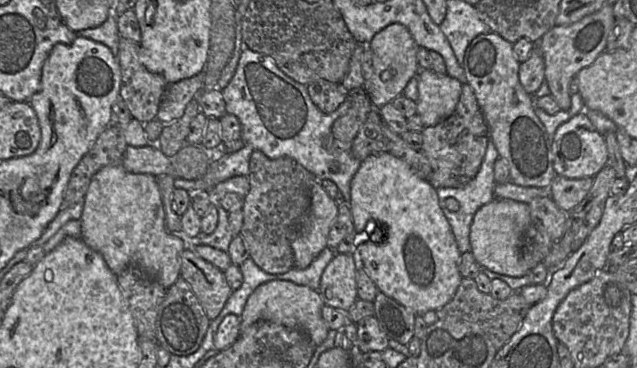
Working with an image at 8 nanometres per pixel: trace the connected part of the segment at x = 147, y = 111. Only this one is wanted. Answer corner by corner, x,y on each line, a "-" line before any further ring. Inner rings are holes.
119,39
118,61
121,69
119,95
132,117
145,124
156,119
169,84
161,74
148,71
139,60
139,44

